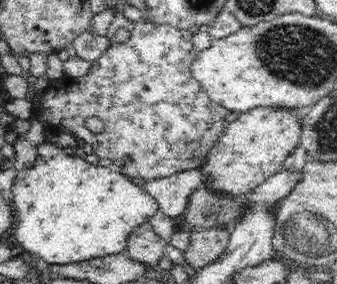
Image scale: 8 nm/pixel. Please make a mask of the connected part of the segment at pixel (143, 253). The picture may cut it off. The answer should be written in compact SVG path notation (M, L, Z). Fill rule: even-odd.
M150 222L136 227L127 237L124 253L145 267L156 267L166 254L166 242L152 230Z

